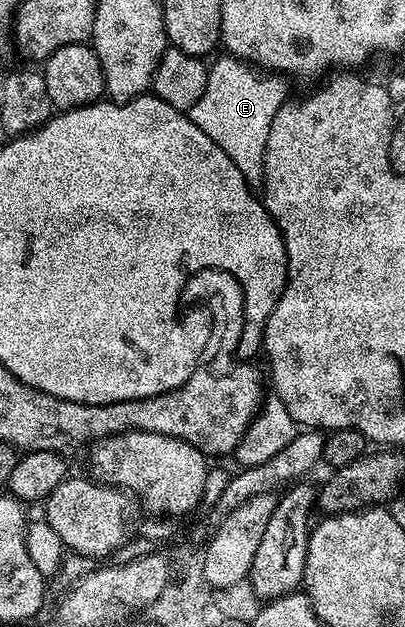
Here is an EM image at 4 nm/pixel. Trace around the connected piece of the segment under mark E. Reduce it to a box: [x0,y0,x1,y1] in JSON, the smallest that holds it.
[189,56,288,188]

